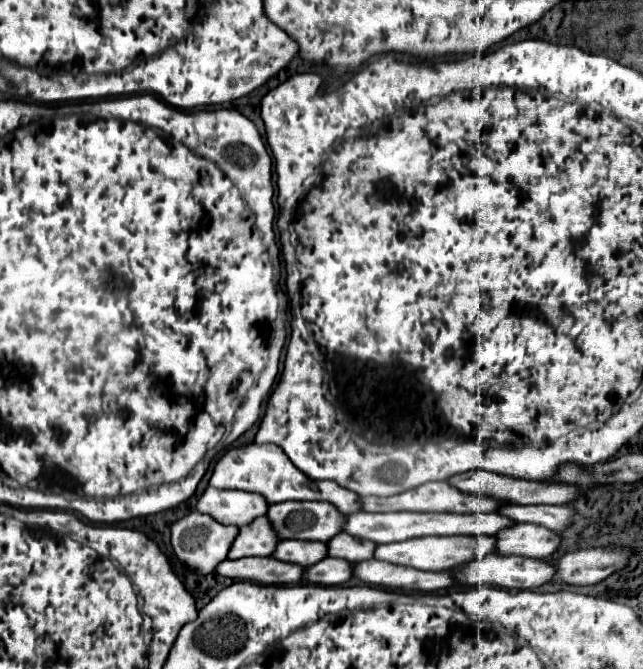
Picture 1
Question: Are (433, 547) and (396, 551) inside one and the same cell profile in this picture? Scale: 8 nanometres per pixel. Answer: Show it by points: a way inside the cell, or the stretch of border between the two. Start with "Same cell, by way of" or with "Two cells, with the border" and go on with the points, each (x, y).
Same cell, by way of (414, 550)

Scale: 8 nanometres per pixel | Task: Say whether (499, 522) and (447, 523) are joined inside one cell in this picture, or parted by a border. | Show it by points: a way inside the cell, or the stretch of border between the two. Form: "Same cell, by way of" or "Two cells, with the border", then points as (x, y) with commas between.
Same cell, by way of (489, 526)

